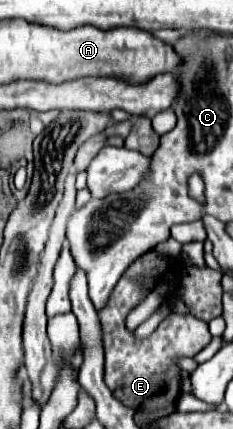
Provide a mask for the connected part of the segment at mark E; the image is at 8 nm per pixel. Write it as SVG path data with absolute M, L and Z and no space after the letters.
M146 252L138 258L114 286L110 300L102 310L98 310L102 328L104 328L104 346L106 346L106 370L104 382L124 406L134 408L138 412L156 412L168 406L174 406L180 396L180 358L194 358L208 342L212 340L208 332L208 324L192 314L170 314L164 318L158 328L146 336L136 338L134 330L126 328L126 316L134 306L138 306L146 294L150 284L168 270L170 258L160 252Z

